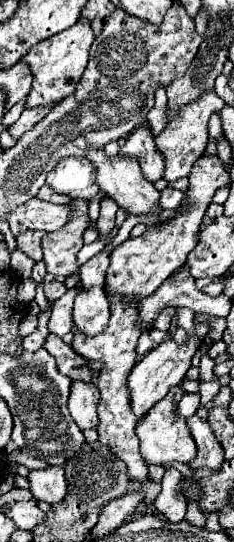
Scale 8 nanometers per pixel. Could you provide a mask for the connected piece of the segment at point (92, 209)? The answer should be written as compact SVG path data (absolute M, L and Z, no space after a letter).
M100 191L95 198L89 201L90 227L94 227L96 225L100 211L99 202L104 196L105 193Z

